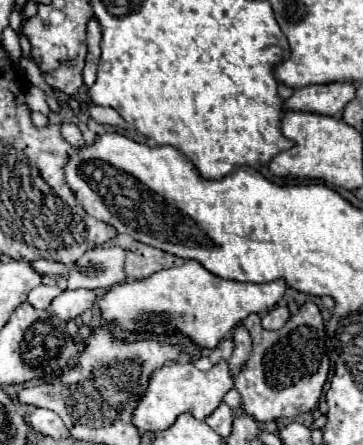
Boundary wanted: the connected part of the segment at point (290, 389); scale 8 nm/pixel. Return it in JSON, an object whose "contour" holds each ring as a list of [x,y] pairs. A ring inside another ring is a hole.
{"contour":[[[305,301],[279,331],[261,329],[259,315],[255,313],[251,313],[243,325],[251,333],[253,353],[243,371],[233,377],[233,389],[239,391],[245,413],[257,421],[275,421],[315,409],[329,375],[325,325],[319,307],[313,301]]]}

